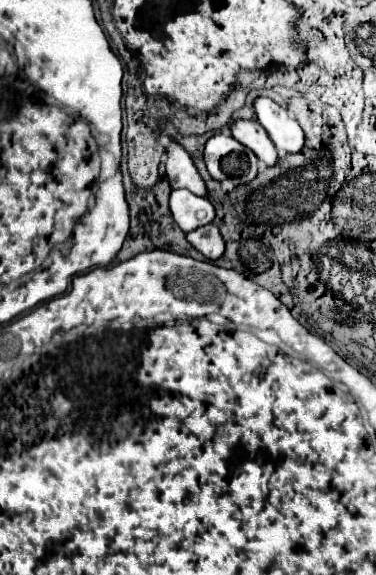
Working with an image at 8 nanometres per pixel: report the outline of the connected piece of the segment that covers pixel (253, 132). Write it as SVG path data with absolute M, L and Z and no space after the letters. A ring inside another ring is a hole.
M236 119L236 121L232 121L230 131L232 131L232 137L236 141L240 141L244 147L248 147L250 151L254 151L256 157L264 165L268 165L268 167L276 165L278 153L272 145L268 133L262 129L262 125L256 119Z

